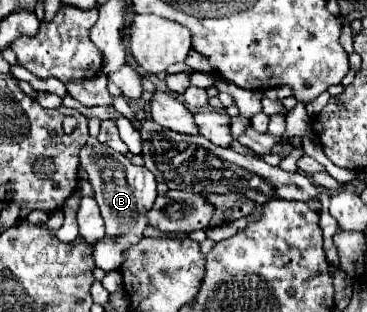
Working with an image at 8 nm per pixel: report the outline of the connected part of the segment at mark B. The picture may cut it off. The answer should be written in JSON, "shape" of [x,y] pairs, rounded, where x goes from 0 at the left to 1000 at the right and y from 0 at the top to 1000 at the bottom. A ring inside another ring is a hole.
{"shape":[[[243,442],[232,455],[232,468],[215,487],[215,519],[221,519],[221,538],[237,551],[237,571],[259,609],[259,641],[275,667],[275,692],[292,731],[286,744],[292,763],[264,776],[253,795],[259,853],[286,872],[324,865],[324,853],[341,833],[335,821],[341,795],[373,776],[390,756],[390,737],[401,731],[395,679],[417,660],[417,641],[428,635],[428,615],[422,615],[428,583],[395,532],[368,532],[341,494],[302,481],[292,462],[275,462],[264,442]],[[308,756],[324,756],[324,763],[308,769]]]}

